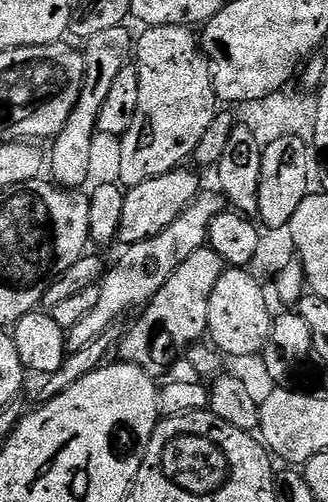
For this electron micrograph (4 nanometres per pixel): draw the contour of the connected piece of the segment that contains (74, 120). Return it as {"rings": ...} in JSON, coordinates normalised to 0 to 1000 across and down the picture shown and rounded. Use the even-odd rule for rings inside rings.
{"rings":[[[372,48],[351,56],[323,56],[296,70],[256,78],[253,106],[259,110],[259,149],[241,175],[241,199],[204,231],[204,247],[159,277],[162,301],[146,301],[143,331],[162,337],[159,361],[201,375],[256,373],[271,355],[271,337],[284,331],[284,275],[299,273],[296,233],[314,215],[314,199],[326,199],[326,181],[351,161],[351,151],[387,129],[396,129],[399,110],[412,100],[409,70],[393,70],[390,50]]]}

